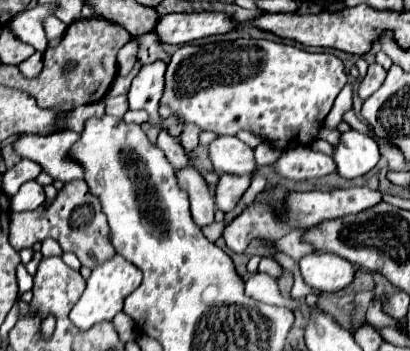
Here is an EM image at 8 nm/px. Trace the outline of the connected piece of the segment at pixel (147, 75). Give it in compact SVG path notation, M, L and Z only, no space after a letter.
M155 60L153 64L143 64L139 74L131 82L129 90L129 108L131 110L145 110L149 114L151 124L159 122L159 98L163 92L163 74L165 74L165 62Z

